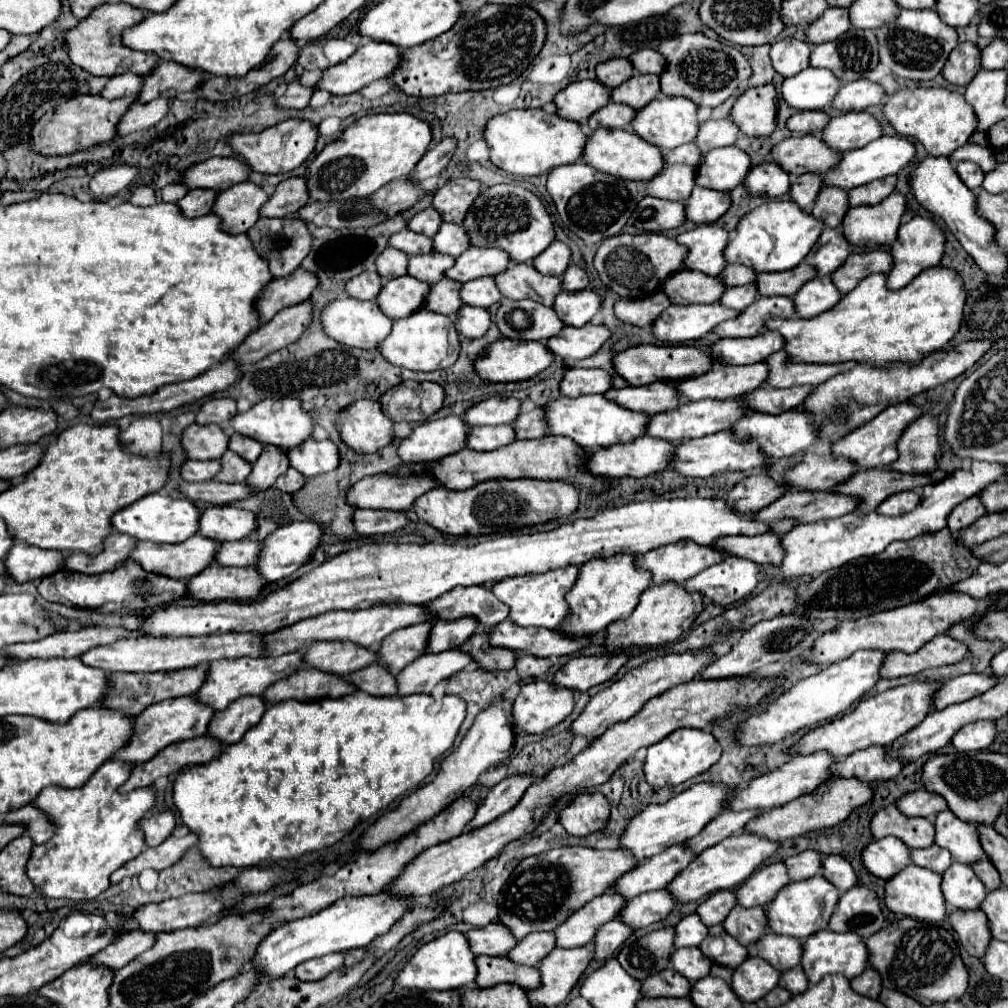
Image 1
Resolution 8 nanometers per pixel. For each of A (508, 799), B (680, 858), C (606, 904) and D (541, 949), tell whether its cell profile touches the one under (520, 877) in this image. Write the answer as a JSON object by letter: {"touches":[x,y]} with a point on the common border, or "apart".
{"A":"apart","B":{"touches":[620,876]},"C":{"touches":[579,908]},"D":{"touches":[533,932]}}

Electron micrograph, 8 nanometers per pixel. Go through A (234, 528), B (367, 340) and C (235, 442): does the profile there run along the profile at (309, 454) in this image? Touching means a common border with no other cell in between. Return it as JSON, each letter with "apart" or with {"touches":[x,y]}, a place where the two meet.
{"A":"apart","B":"apart","C":"apart"}

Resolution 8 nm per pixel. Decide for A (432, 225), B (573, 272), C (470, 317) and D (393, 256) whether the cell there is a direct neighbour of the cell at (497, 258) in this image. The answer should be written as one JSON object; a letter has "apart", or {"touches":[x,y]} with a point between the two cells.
{"A":"apart","B":"apart","C":"apart","D":"apart"}

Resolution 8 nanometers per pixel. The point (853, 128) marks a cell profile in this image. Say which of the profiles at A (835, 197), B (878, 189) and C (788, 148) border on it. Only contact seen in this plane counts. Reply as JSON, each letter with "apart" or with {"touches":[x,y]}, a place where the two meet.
{"A":"apart","B":"apart","C":{"touches":[829,145]}}

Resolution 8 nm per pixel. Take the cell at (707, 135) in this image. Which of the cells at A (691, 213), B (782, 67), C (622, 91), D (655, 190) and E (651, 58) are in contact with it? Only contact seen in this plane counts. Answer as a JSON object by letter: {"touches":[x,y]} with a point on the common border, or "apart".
{"A":"apart","B":"apart","C":"apart","D":"apart","E":"apart"}

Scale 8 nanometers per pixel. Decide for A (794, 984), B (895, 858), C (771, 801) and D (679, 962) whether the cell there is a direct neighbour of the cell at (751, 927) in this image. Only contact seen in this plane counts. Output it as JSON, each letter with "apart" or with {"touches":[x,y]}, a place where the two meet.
{"A":"apart","B":"apart","C":"apart","D":"apart"}

